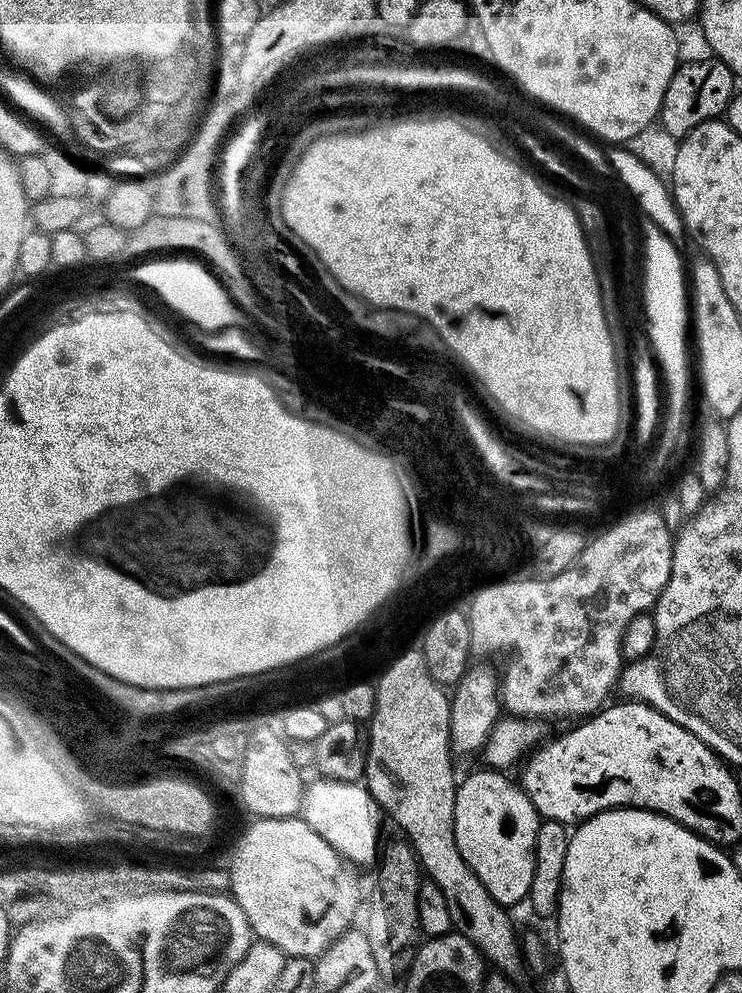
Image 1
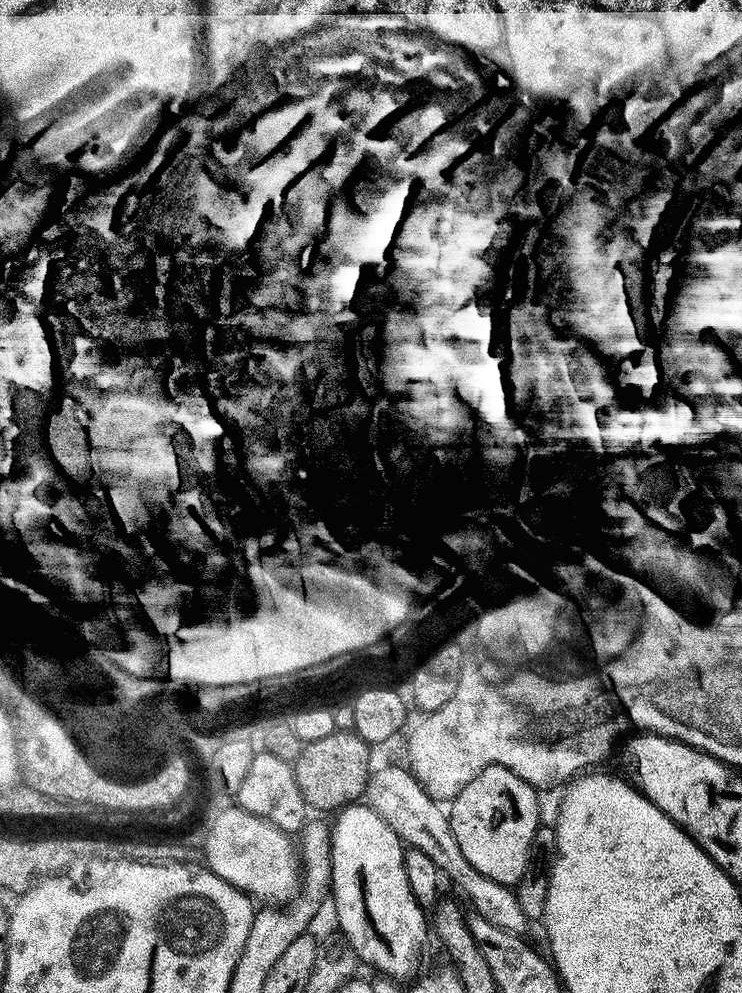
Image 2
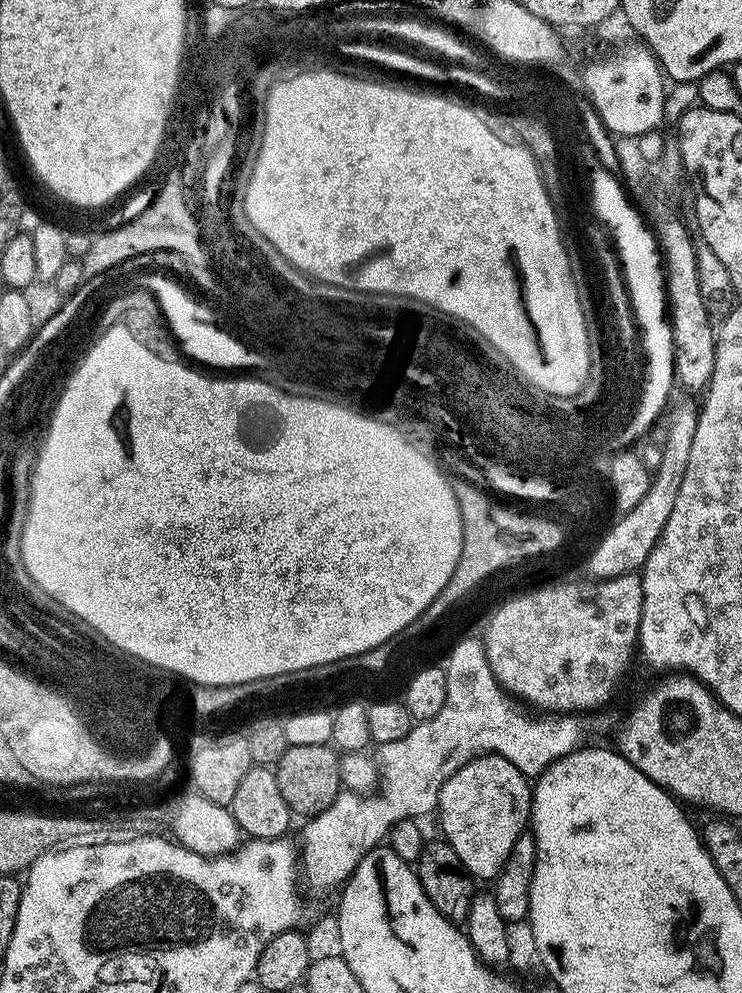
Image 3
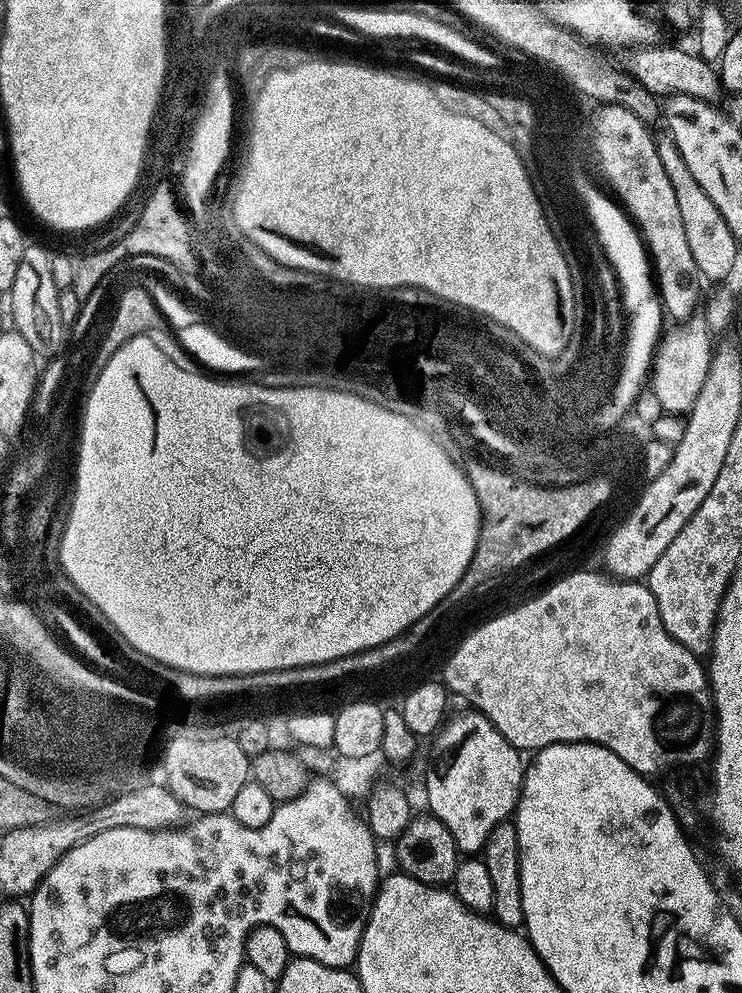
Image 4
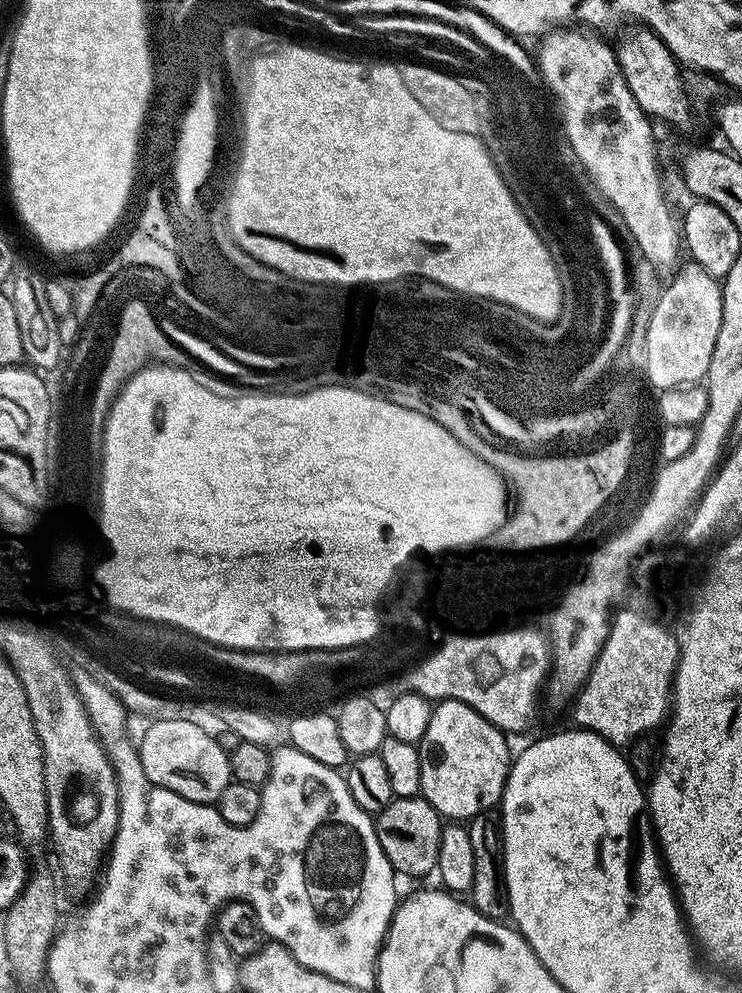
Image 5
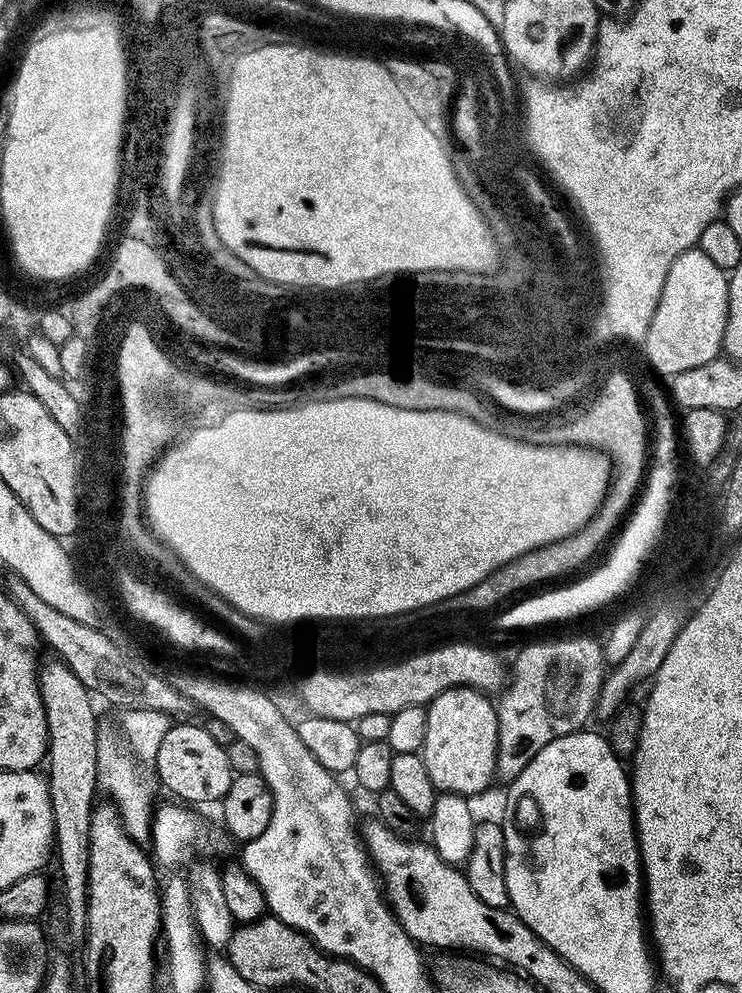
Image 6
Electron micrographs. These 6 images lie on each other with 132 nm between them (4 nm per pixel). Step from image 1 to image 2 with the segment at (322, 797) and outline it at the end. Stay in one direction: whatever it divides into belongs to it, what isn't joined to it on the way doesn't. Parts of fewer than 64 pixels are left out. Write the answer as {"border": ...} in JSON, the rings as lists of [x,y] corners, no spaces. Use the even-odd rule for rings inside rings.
{"border":[[[367,803],[349,804],[336,817],[330,824],[330,900],[336,903],[336,920],[344,931],[343,939],[356,951],[357,961],[373,964],[377,973],[411,977],[420,964],[428,936],[430,940],[430,924],[425,909],[418,906],[410,890],[410,882],[406,882],[405,845]]]}

